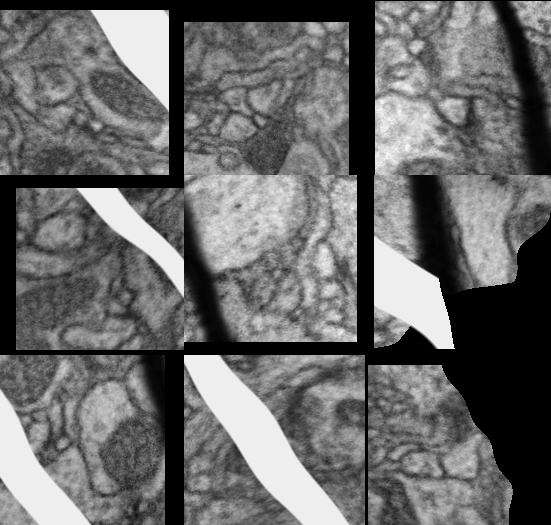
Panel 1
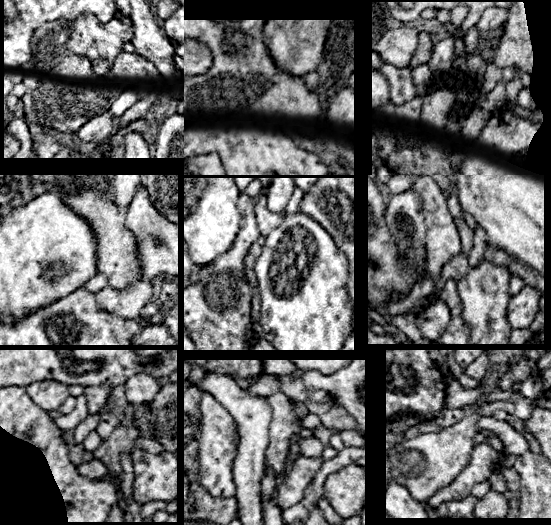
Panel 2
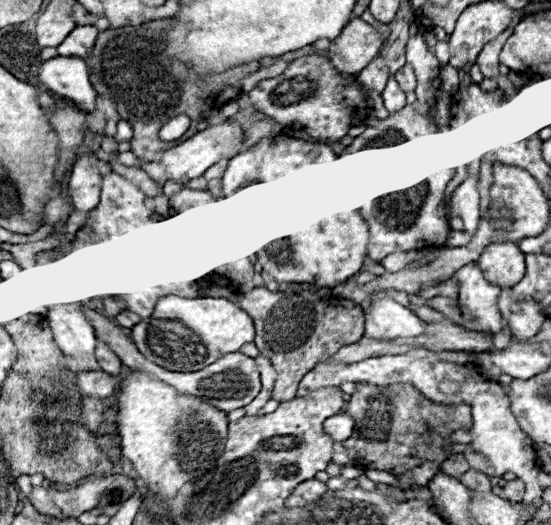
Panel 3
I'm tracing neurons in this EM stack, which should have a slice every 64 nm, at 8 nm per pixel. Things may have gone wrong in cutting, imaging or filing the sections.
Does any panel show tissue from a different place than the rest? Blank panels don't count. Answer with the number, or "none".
none

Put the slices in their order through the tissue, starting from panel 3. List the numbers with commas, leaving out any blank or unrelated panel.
3, 2, 1

